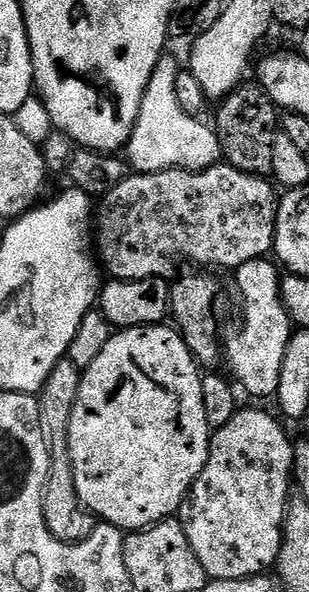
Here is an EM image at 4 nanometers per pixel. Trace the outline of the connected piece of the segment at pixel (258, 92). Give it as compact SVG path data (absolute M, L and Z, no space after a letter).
M248 80L231 90L219 103L214 129L220 137L220 152L227 165L238 168L244 174L271 175L274 168L274 140L282 126L282 114L270 100L270 96L255 81Z

